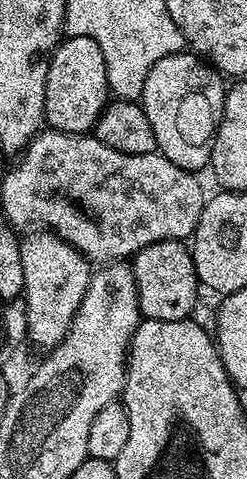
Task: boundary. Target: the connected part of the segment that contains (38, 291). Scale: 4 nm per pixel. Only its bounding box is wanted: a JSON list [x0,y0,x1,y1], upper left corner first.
[20,228,92,350]

